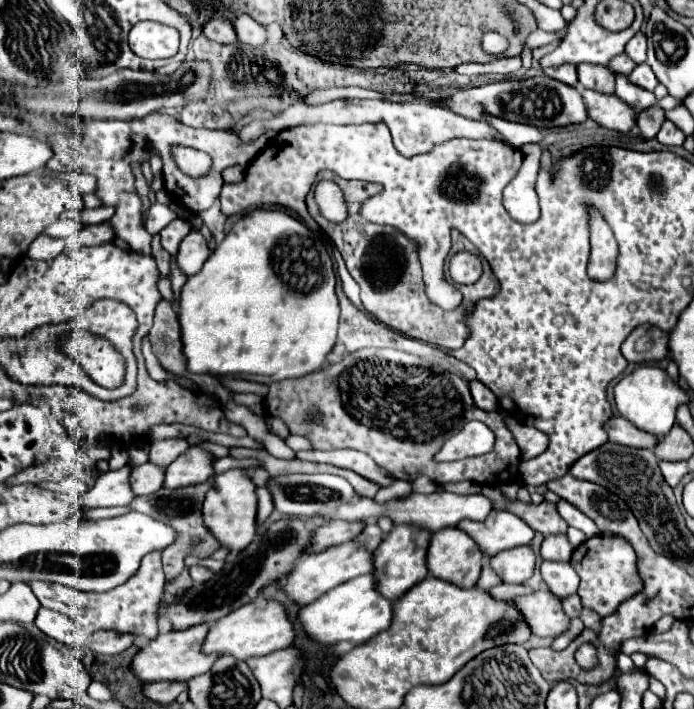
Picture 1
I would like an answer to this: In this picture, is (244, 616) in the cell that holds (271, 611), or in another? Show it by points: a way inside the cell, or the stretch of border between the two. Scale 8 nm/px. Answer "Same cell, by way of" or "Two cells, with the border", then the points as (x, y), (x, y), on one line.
Same cell, by way of (257, 615)

